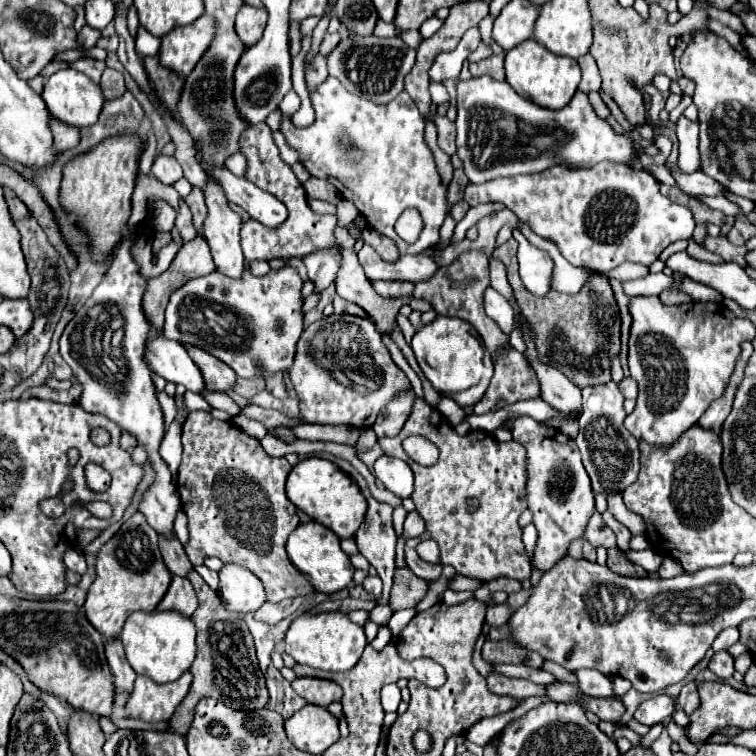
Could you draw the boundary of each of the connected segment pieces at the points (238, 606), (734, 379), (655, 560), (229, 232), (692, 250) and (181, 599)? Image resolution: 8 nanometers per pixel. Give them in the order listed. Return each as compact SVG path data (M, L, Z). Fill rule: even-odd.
M224 565L220 569L218 591L224 607L240 615L258 611L266 601L260 579L252 577L252 573L240 565Z
M744 341L742 353L740 353L740 357L736 361L736 369L734 369L734 373L732 373L732 377L730 377L730 381L728 381L728 385L724 389L724 395L720 399L716 399L698 421L698 425L704 425L704 429L714 429L714 433L720 433L722 423L730 413L734 393L736 393L736 385L742 381L742 373L744 373L744 367L746 367L746 361L748 361L750 353L752 353L752 343Z
M644 549L644 551L624 551L626 559L642 569L646 569L648 573L656 573L660 563L662 563L662 555L656 553L654 549Z
M208 177L208 189L204 189L204 199L206 199L206 207L208 207L208 217L202 225L202 235L206 237L216 269L228 277L240 277L240 273L246 267L244 255L242 255L242 247L240 247L240 225L242 219L238 213L234 213L228 207L228 199L224 197L224 191L220 189L220 185L216 185L216 181L212 181L212 177Z
M692 238L688 240L688 247L686 249L686 252L695 259L701 260L701 261L707 261L710 263L723 263L723 259L707 249L703 248L699 244L697 244Z
M172 577L172 583L164 595L164 599L158 603L158 609L174 609L180 611L184 617L190 617L198 607L198 599L194 593L192 583L186 577Z

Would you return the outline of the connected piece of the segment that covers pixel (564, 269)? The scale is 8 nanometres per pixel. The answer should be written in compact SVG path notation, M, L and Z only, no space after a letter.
M518 223L518 229L524 233L524 237L526 237L534 247L546 251L546 253L552 257L554 269L552 269L550 289L552 289L552 291L564 291L564 293L578 293L580 287L584 285L584 279L586 279L586 273L588 273L588 271L584 271L584 267L574 267L574 265L570 265L570 263L562 257L562 253L558 251L558 247L556 247L552 241L544 239L544 237L540 237L540 235L536 235L536 233L532 233L526 223Z

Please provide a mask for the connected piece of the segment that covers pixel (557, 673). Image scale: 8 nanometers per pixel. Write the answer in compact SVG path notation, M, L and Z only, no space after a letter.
M545 660L542 668L550 673L552 673L558 681L577 684L576 675L573 672L568 671L564 667L554 663L550 660Z

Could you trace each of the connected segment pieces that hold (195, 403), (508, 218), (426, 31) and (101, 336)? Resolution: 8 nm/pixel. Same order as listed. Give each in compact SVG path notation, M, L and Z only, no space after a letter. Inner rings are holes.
M184 393L182 395L182 405L184 405L184 413L190 413L194 409L210 411L210 405L206 403L206 399L202 395L196 395L196 393Z
M508 209L500 211L500 213L496 213L496 215L484 217L484 219L480 219L480 221L476 223L476 227L478 227L478 239L484 243L484 247L486 247L488 251L492 251L498 231L500 231L504 225L512 225L512 227L514 227L516 223L518 223L518 219L516 219L514 213L510 213Z
M430 17L430 19L424 21L424 25L420 27L420 35L422 35L424 39L428 39L428 37L432 37L434 33L438 33L442 25L444 25L442 19L438 19L438 17Z
M126 239L118 247L102 283L66 325L60 337L60 355L74 371L76 381L82 385L82 409L112 419L122 431L134 435L138 445L146 449L148 463L152 465L156 477L154 483L144 491L138 511L146 515L148 523L158 533L170 535L174 527L174 515L180 507L180 497L172 485L170 469L158 453L160 443L166 435L166 425L156 387L152 383L152 371L144 361L144 345L148 341L148 333L152 331L152 325L142 309L142 297L148 281L140 275L140 265L134 261L132 247L132 239Z

